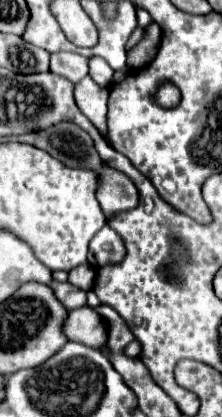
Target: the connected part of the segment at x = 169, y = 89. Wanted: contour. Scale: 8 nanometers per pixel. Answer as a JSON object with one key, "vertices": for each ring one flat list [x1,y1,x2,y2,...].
{"vertices":[[164,82,160,84,160,88,154,94,156,104,160,104,162,108,174,108,180,104,180,90,172,84,172,82]]}

